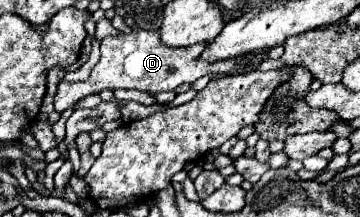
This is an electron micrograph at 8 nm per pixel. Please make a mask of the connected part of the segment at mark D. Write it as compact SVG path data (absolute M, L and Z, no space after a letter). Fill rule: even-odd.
M132 31L122 35L108 35L102 39L100 49L102 57L98 65L92 69L88 81L84 83L68 83L62 81L54 99L54 107L58 113L72 107L76 101L84 99L86 95L100 93L102 89L138 89L148 93L158 91L174 91L182 83L194 83L204 75L228 75L240 67L246 67L250 61L246 57L234 57L226 61L202 61L200 55L208 43L196 43L192 47L168 47L160 41L158 31Z

